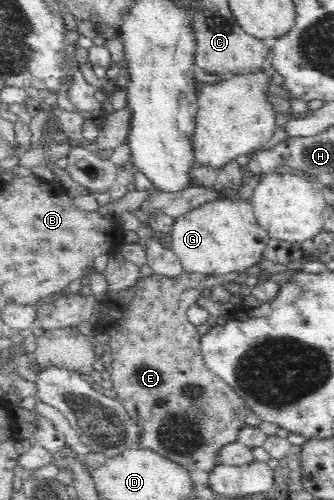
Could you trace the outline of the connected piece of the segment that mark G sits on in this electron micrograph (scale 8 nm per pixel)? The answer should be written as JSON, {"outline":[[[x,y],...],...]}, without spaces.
{"outline":[[[227,194],[225,197],[202,204],[199,208],[191,210],[189,214],[175,219],[172,237],[167,243],[179,258],[184,271],[205,276],[221,276],[231,272],[238,272],[242,275],[245,269],[262,262],[270,240],[269,233],[257,222],[251,200],[243,200],[243,198]]]}

